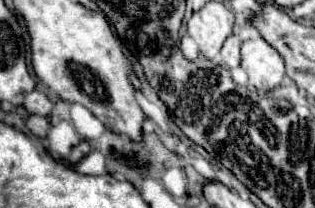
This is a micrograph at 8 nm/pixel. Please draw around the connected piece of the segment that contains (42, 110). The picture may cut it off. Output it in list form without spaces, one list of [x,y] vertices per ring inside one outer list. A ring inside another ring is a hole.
[[[37,89],[25,95],[25,103],[23,103],[23,107],[25,107],[27,113],[31,113],[31,115],[47,117],[47,115],[51,113],[51,101],[49,101],[49,97],[47,97],[45,93],[37,91]]]

